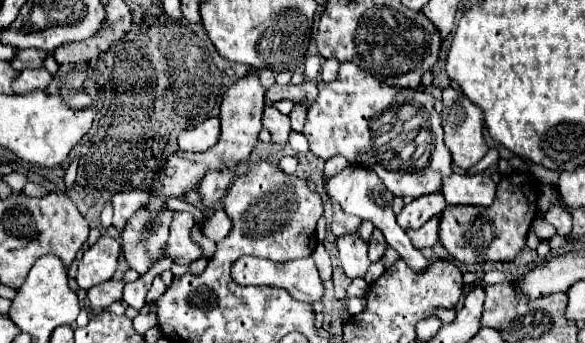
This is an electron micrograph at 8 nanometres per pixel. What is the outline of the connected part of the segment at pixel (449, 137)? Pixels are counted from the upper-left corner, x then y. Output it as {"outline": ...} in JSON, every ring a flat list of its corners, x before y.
{"outline":[[448,85,442,89,442,103,444,103,444,109,440,117,444,127,444,143,452,153,452,161,462,169,470,169,488,153,488,145,482,133,484,113,478,105,468,101,468,97,464,97,464,93,456,85]]}

